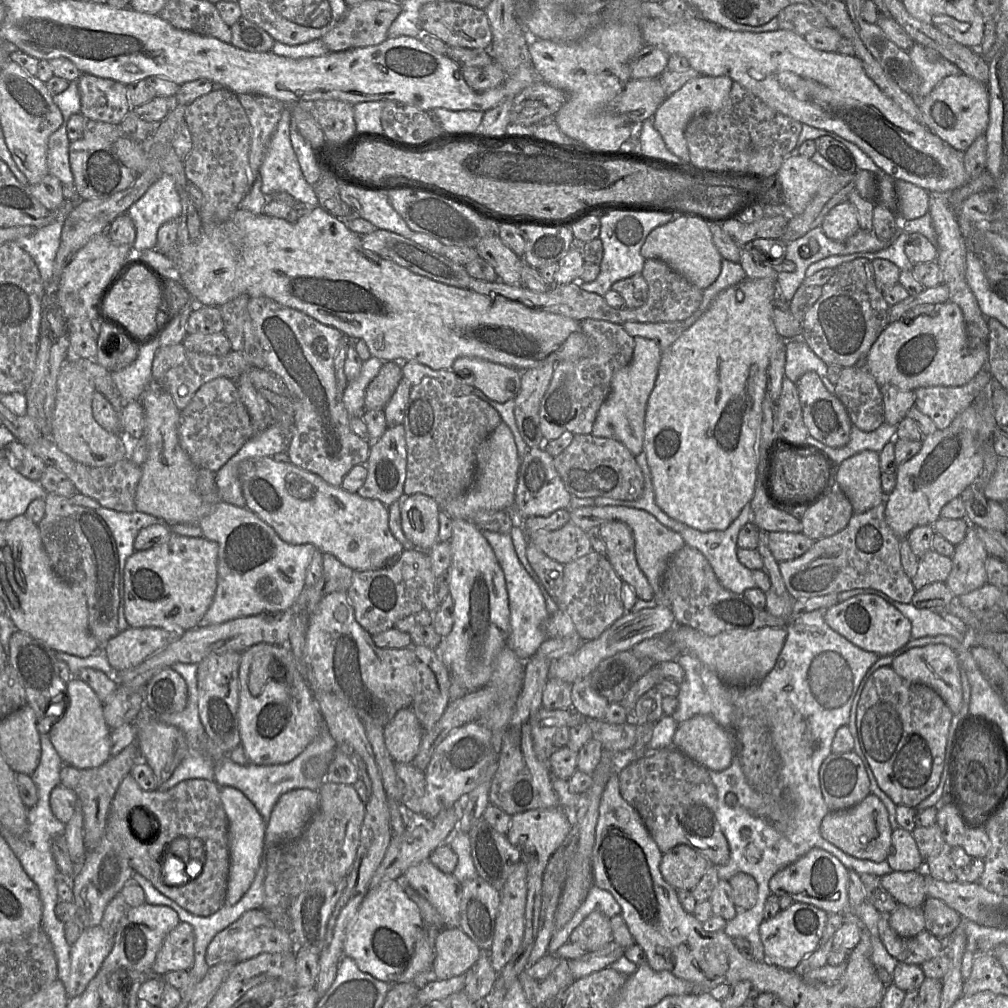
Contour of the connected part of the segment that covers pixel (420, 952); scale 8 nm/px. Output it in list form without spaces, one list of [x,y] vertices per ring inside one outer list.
[[[400,879],[382,882],[364,897],[346,934],[343,955],[354,960],[360,971],[390,985],[411,982],[423,971],[433,968],[435,934],[428,934],[418,906],[407,896]]]

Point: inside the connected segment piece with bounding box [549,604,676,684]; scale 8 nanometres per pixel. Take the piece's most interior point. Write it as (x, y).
(632, 628)

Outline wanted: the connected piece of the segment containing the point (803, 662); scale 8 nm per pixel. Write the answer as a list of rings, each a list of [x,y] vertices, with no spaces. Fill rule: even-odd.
[[[815,610],[806,613],[786,626],[787,637],[783,648],[777,658],[775,666],[767,676],[759,683],[760,702],[767,713],[767,725],[772,737],[774,754],[780,758],[780,773],[783,786],[786,790],[786,798],[791,802],[791,814],[786,830],[776,830],[766,817],[756,815],[758,807],[762,807],[762,796],[754,791],[747,783],[742,772],[740,759],[735,756],[731,765],[722,771],[710,771],[710,778],[714,784],[718,808],[717,821],[728,842],[729,859],[722,866],[716,867],[717,876],[720,880],[729,880],[737,873],[743,872],[752,876],[757,882],[757,900],[749,910],[738,910],[736,916],[726,922],[724,932],[730,938],[742,937],[753,946],[755,959],[766,961],[764,947],[760,939],[759,926],[764,921],[763,910],[765,901],[771,894],[769,889],[770,879],[781,869],[792,864],[813,848],[820,848],[835,856],[848,870],[854,870],[858,874],[872,874],[882,877],[892,870],[886,860],[876,863],[866,859],[850,856],[833,844],[826,841],[820,834],[820,825],[823,818],[830,812],[821,792],[819,781],[819,769],[822,762],[831,754],[831,744],[836,731],[844,725],[848,728],[852,702],[858,691],[858,687],[868,669],[876,663],[876,653],[863,650],[840,634],[832,630],[824,620],[826,610]],[[742,829],[750,830],[749,837],[742,836]]]

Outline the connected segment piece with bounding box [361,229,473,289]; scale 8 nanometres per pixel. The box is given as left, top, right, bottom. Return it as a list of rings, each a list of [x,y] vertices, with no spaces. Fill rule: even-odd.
[[[377,229],[370,234],[363,235],[361,236],[361,242],[365,249],[377,254],[381,258],[390,260],[417,275],[448,286],[469,289],[469,283],[471,282],[471,279],[473,279],[467,273],[465,266],[449,260],[442,254],[420,246],[411,239],[387,230]]]

